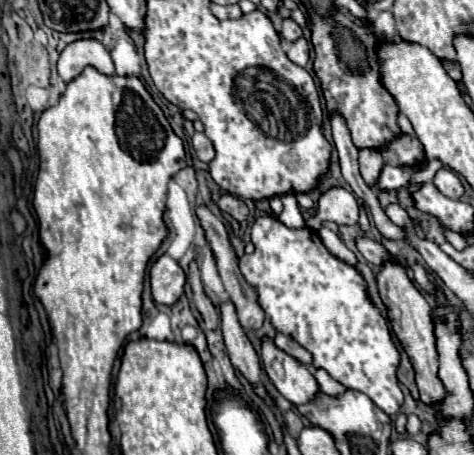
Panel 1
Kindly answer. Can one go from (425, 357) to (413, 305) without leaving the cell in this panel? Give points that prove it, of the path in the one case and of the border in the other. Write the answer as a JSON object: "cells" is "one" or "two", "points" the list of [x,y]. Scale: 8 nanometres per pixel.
{"cells":"one","points":[[431,351]]}

